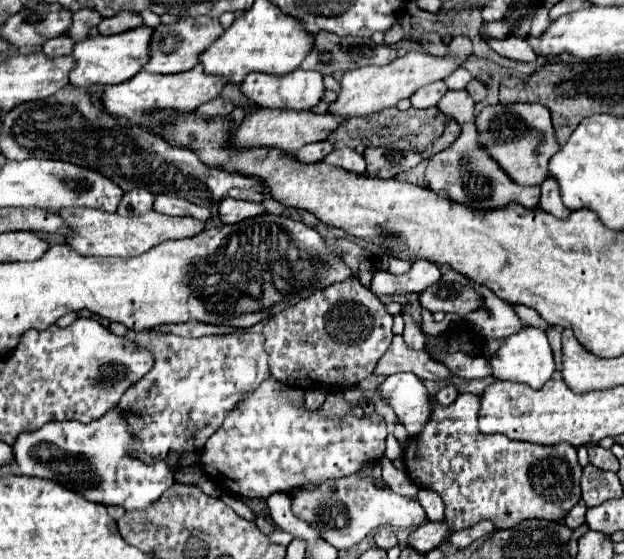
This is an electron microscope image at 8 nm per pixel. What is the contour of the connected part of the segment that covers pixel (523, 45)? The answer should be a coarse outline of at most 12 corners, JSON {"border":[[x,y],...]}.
{"border":[[484,25],[480,37],[502,57],[534,61],[536,53],[522,37],[488,39]]}

